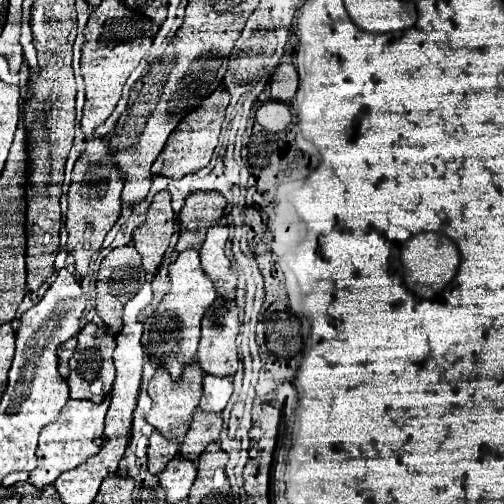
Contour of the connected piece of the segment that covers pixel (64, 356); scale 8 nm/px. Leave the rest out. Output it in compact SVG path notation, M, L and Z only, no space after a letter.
M69 338L69 340L65 340L65 342L57 348L59 374L61 374L63 378L67 378L67 376L69 376L69 358L73 356L75 348L77 348L77 338Z

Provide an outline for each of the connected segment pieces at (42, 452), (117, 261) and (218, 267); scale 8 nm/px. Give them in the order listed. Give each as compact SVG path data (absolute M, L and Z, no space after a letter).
M109 396L101 404L93 404L89 400L69 400L61 410L61 414L57 416L57 420L41 430L39 448L37 448L37 460L39 460L37 468L31 472L11 472L9 476L5 476L3 484L13 486L15 482L29 482L41 490L43 486L53 484L63 472L77 468L83 460L97 454L99 446L93 442L93 438L103 432L107 408L109 408Z
M133 246L113 248L101 262L97 274L97 314L113 332L121 330L123 308L129 302L133 292L139 292L141 284L145 284L145 268L141 268L141 256Z
M217 222L207 230L207 238L201 246L201 266L205 274L213 280L219 296L229 294L237 286L237 274L231 270L231 262L223 252L227 236L227 224Z

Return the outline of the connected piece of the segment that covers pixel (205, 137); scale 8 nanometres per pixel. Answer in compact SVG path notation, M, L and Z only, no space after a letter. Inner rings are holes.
M219 86L211 96L207 96L201 102L201 106L197 106L193 112L189 112L189 116L185 116L185 120L181 120L181 124L173 130L173 136L169 136L165 148L161 150L161 156L157 156L157 160L153 162L151 172L179 180L179 178L193 174L199 168L207 166L211 160L211 154L217 146L217 136L221 130L221 122L223 122L229 98L231 98L229 92L223 86Z

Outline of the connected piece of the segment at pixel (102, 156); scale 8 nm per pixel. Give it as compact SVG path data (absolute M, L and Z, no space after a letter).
M93 138L85 152L79 156L73 168L73 178L69 186L69 210L67 210L67 252L75 258L75 274L81 278L87 274L91 256L101 248L103 238L113 228L121 214L121 190L123 190L123 174L113 164L109 156L109 144L103 138Z

